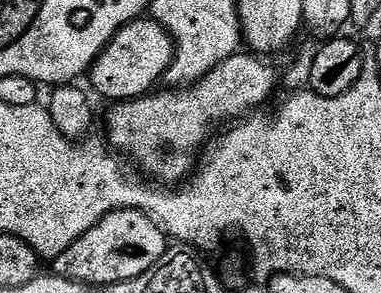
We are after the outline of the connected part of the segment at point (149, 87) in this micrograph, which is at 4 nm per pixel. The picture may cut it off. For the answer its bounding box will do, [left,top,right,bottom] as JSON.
[89,17,175,103]

